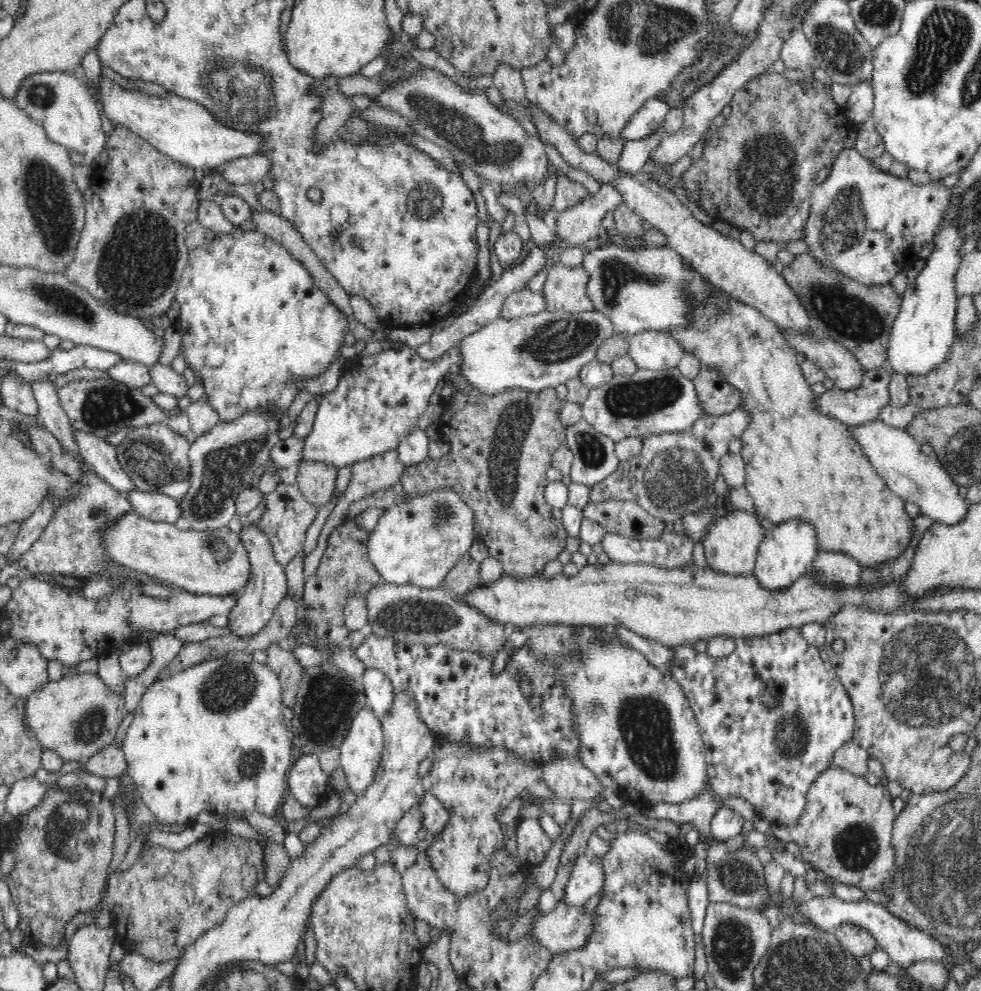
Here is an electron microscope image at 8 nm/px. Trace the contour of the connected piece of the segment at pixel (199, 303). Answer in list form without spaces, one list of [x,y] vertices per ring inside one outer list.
[[[239,226],[229,233],[218,234],[215,239],[204,242],[203,245],[189,251],[188,264],[180,278],[175,301],[180,308],[180,315],[175,323],[177,331],[181,334],[180,350],[183,352],[186,368],[194,371],[196,380],[201,380],[205,394],[208,395],[208,404],[218,412],[220,420],[232,422],[237,416],[249,412],[263,412],[270,416],[283,418],[300,390],[295,386],[296,376],[318,376],[324,373],[328,364],[339,357],[339,347],[344,344],[344,335],[349,331],[347,316],[339,311],[337,306],[329,299],[329,296],[317,288],[307,271],[307,268],[290,254],[277,240],[265,235],[258,230],[242,230]]]

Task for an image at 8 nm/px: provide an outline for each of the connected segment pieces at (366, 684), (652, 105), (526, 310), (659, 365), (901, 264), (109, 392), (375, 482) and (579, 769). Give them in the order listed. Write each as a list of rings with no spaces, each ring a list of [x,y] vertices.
[[[366,668],[361,680],[367,706],[374,711],[374,715],[382,718],[390,714],[395,690],[391,681],[377,668]]]
[[[658,96],[649,98],[639,112],[624,128],[622,140],[631,141],[644,138],[655,131],[668,112],[668,104]]]
[[[527,286],[511,292],[504,301],[501,316],[506,320],[538,314],[546,309],[543,291],[534,292]]]
[[[656,330],[642,331],[627,335],[628,354],[638,365],[638,369],[676,369],[683,355],[683,348],[670,332]]]
[[[844,148],[836,156],[827,180],[812,190],[806,232],[802,239],[808,244],[812,256],[820,260],[824,267],[836,268],[836,271],[864,285],[891,282],[897,272],[906,270],[912,264],[924,244],[933,242],[936,232],[943,225],[943,212],[948,210],[949,190],[941,181],[932,180],[918,185],[908,178],[882,172],[855,148]]]
[[[112,377],[99,379],[73,380],[58,389],[58,398],[64,413],[68,415],[76,431],[107,439],[122,428],[138,429],[157,423],[165,423],[172,418],[173,412],[164,411],[153,402],[153,398],[142,394],[142,389],[131,387]]]
[[[397,449],[388,450],[384,452],[384,454],[376,454],[376,456],[368,458],[368,460],[356,462],[356,464],[351,466],[352,471],[349,485],[347,486],[346,490],[344,490],[343,495],[339,498],[337,505],[333,508],[331,514],[326,520],[318,538],[316,549],[311,551],[311,553],[307,554],[306,558],[304,558],[304,580],[316,572],[317,568],[319,567],[319,562],[326,551],[328,538],[333,530],[339,526],[339,524],[343,523],[343,516],[346,516],[349,505],[352,502],[357,501],[360,498],[367,497],[369,494],[372,494],[378,490],[388,489],[390,486],[400,480],[406,466],[407,464],[402,460],[402,458],[399,459],[399,452]]]
[[[554,756],[543,765],[543,780],[563,800],[591,800],[604,794],[604,784],[575,756]]]

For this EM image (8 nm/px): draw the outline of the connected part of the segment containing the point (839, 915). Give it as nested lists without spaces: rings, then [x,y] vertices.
[[[814,897],[808,902],[804,902],[804,905],[801,905],[801,910],[809,918],[813,918],[815,924],[823,931],[838,928],[842,924],[852,924],[865,928],[874,937],[878,946],[888,953],[890,960],[902,968],[920,963],[922,960],[934,960],[939,964],[946,958],[946,948],[944,948],[946,941],[931,936],[926,930],[919,929],[916,925],[912,927],[881,904],[874,904],[867,899],[861,902],[845,902],[836,897]]]

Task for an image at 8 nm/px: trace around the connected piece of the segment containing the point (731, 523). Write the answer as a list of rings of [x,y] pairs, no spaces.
[[[746,510],[722,511],[708,526],[704,540],[704,552],[708,568],[734,576],[753,574],[755,558],[764,538],[764,531],[756,515]]]

